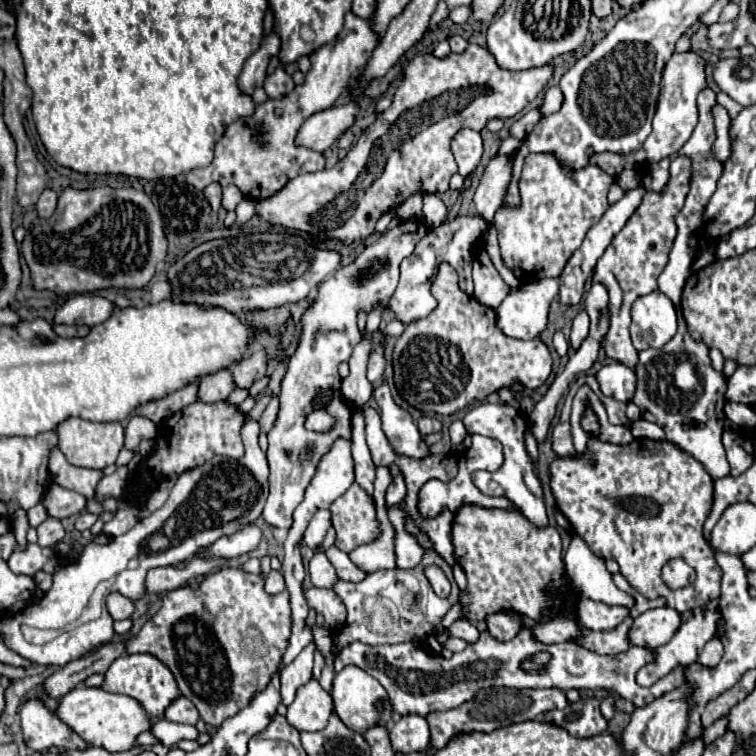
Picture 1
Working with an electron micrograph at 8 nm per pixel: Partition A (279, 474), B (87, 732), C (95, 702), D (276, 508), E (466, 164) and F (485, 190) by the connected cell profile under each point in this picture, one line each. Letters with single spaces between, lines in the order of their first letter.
A D
B C
E
F

